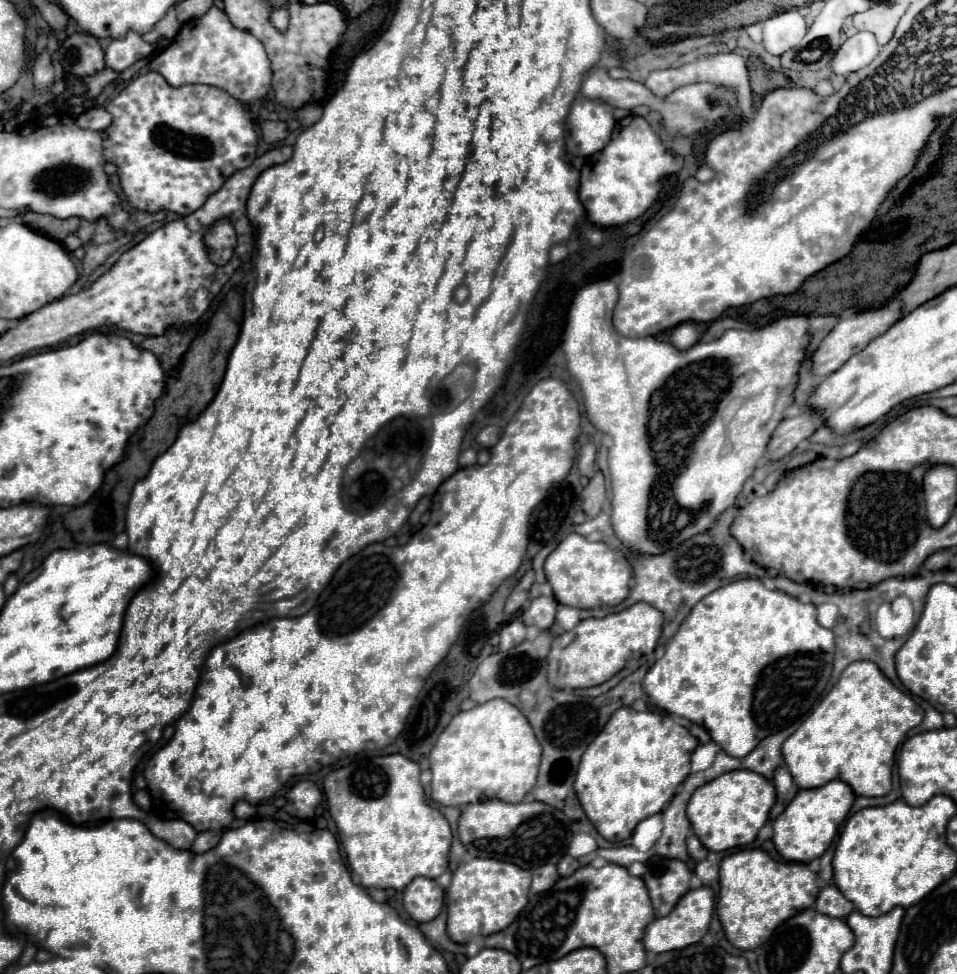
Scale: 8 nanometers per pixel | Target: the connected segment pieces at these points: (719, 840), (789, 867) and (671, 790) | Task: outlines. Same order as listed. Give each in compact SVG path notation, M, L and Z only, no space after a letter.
M730 771L698 787L688 801L686 815L706 849L726 851L750 845L756 839L758 831L768 821L774 797L774 785L762 775L750 771Z
M742 849L730 853L720 863L718 919L726 939L738 949L756 949L766 943L772 931L794 913L814 905L818 895L816 873L804 863L774 861L762 849Z
M622 707L614 711L610 721L604 725L604 729L598 733L598 737L588 745L586 753L582 755L574 791L578 795L578 801L590 819L590 823L596 827L596 831L606 841L624 841L632 835L634 827L644 821L650 815L660 813L666 803L674 797L678 785L688 777L690 773L690 755L696 749L698 739L690 735L686 727L674 721L674 717L654 711L634 711L630 707Z

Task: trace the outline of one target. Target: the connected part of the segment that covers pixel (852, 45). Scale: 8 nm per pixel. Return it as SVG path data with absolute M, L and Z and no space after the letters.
M856 33L848 37L832 61L832 71L836 75L848 75L852 71L858 71L878 55L880 45L876 43L876 37L872 33Z

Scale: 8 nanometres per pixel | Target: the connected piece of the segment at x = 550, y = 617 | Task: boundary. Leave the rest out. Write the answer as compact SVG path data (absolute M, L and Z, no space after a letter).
M536 597L526 611L522 611L520 619L524 625L534 625L540 631L550 629L554 623L558 601L554 597Z

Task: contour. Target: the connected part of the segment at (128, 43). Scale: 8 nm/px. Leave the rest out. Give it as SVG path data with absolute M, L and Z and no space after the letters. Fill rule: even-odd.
M128 33L124 39L114 39L106 49L106 67L114 71L124 71L132 67L142 57L148 57L154 53L154 45L142 41L138 33ZM144 45L144 51L142 51Z

